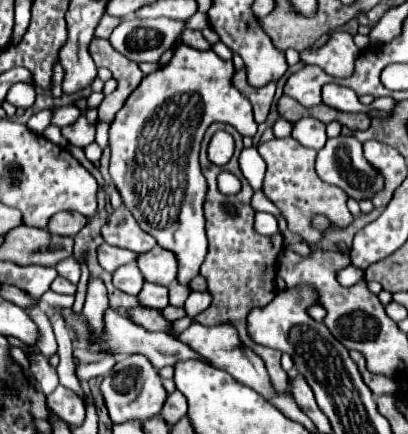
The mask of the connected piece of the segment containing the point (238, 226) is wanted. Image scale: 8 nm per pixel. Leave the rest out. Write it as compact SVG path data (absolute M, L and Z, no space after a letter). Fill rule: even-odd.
M207 141L203 145L203 153L201 153L201 169L207 175L207 183L209 183L207 201L205 201L209 253L203 261L201 275L207 279L209 291L213 295L213 303L211 303L209 309L199 313L195 317L195 321L199 321L201 325L233 323L239 331L243 345L251 347L265 361L265 367L271 375L273 387L281 393L289 387L287 385L287 379L289 379L287 371L283 371L283 367L281 367L281 351L269 349L269 347L263 347L263 345L257 345L255 341L251 341L251 337L247 335L247 315L253 307L265 307L275 297L275 265L277 265L277 255L283 251L283 237L281 237L281 233L277 233L273 237L259 235L253 229L253 221L255 221L255 209L251 207L253 189L249 187L249 183L245 179L241 179L243 189L241 189L239 195L229 197L229 195L219 193L217 175L221 171L231 171L235 175L241 175L241 171L239 171L239 165L235 161L227 163L223 167L213 165L207 159L205 147L207 147ZM227 209L235 209L235 215L229 215Z

